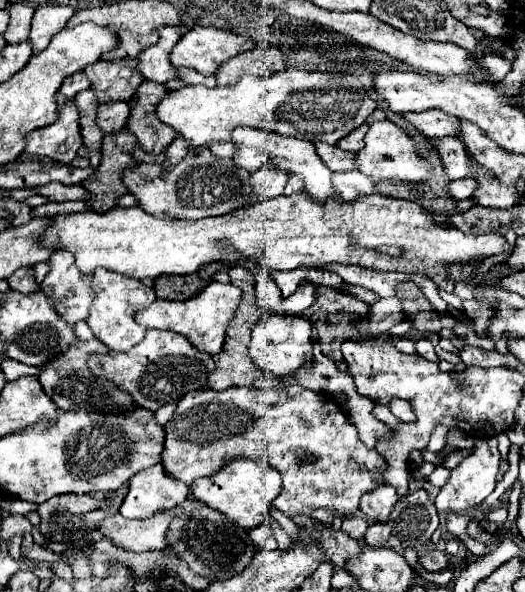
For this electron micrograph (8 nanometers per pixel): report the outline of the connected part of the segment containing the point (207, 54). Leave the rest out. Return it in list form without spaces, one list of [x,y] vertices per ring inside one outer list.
[[[193,27],[173,47],[169,59],[175,67],[189,67],[201,75],[215,75],[237,53],[253,49],[253,41],[215,27]]]

